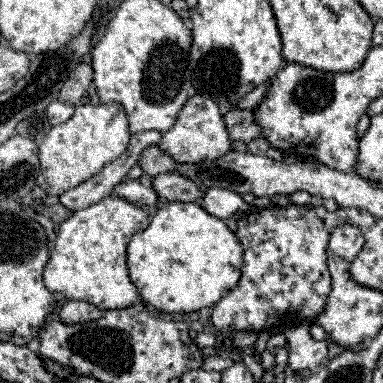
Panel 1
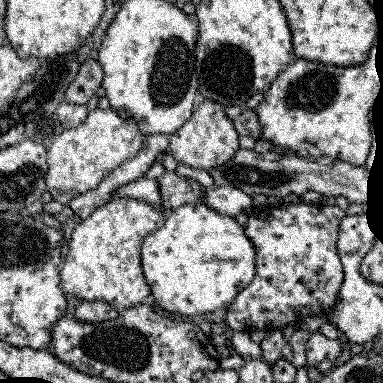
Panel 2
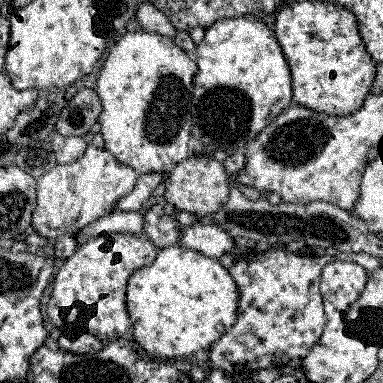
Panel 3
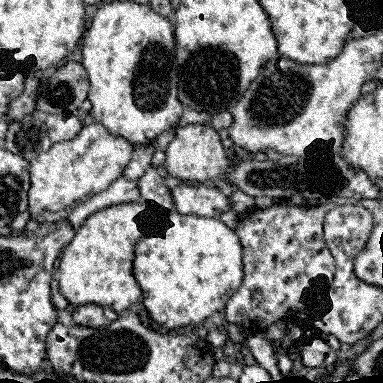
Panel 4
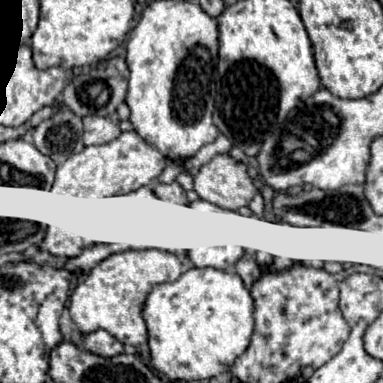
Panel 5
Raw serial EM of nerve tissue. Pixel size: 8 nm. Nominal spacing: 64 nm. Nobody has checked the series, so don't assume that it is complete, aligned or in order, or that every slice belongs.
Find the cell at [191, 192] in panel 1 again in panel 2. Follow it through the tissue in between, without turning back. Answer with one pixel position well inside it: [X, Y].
[175, 191]

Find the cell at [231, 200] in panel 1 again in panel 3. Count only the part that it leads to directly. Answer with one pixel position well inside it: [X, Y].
[213, 242]

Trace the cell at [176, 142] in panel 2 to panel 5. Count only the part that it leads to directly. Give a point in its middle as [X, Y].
[223, 184]

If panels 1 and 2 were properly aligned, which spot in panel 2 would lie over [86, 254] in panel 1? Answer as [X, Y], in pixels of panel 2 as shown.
[101, 256]

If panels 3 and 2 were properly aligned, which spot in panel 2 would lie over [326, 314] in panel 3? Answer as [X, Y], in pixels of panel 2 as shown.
[339, 267]

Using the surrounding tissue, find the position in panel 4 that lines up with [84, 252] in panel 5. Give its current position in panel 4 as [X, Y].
[62, 217]

